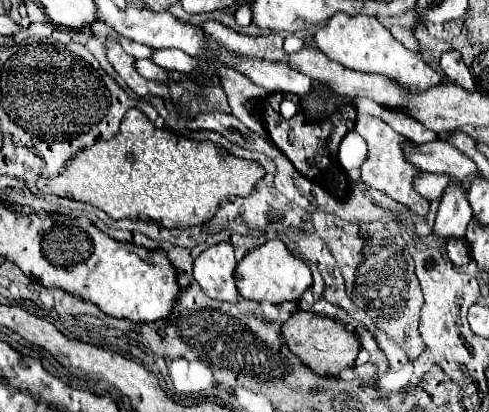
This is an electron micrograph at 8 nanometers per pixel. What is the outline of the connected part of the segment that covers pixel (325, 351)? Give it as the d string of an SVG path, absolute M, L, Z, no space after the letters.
M310 311L292 313L290 319L282 325L282 337L290 351L298 355L298 359L318 375L338 375L342 369L354 365L360 351L358 337L350 329L330 317L322 317Z

